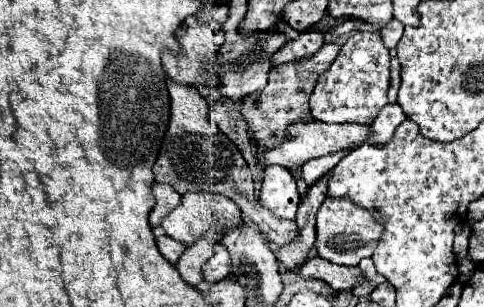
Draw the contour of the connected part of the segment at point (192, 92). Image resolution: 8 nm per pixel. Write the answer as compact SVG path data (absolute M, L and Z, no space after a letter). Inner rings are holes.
M166 79L170 93L170 123L160 147L160 155L152 167L156 181L170 183L180 195L188 191L208 191L230 197L242 211L242 215L252 221L272 243L284 247L298 237L298 227L294 221L278 219L266 207L260 205L254 195L254 181L250 167L246 165L238 147L220 133L210 121L210 107L196 87L188 87Z

